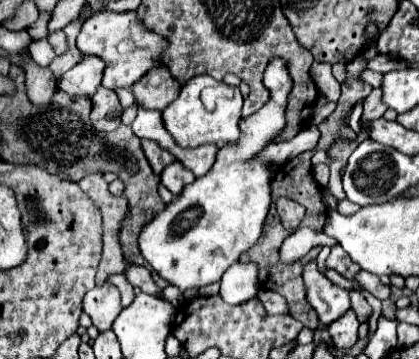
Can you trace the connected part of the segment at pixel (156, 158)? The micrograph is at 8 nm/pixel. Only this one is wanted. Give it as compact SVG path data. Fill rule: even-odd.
M141 139L141 147L145 151L145 157L149 159L153 171L159 175L163 171L165 165L169 165L171 161L175 161L173 155L169 155L163 147L157 147L157 143L153 143L151 139Z

